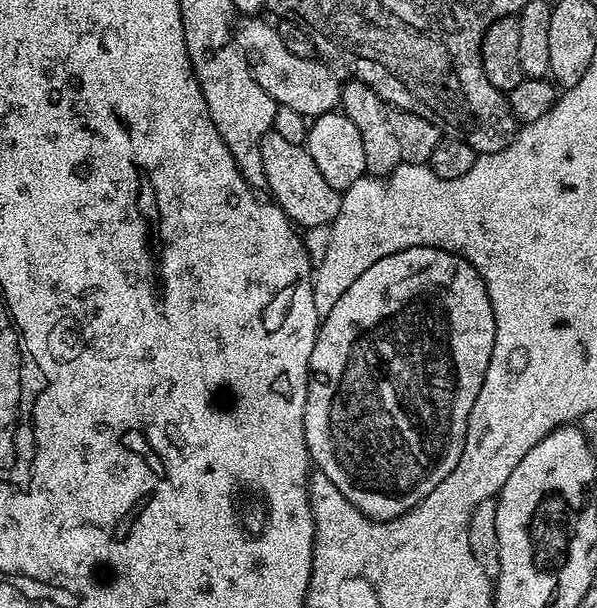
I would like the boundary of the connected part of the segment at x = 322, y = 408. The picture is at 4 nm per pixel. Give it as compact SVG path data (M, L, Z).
M409 247L400 253L380 257L380 261L376 261L376 265L364 269L364 273L360 273L360 277L356 277L356 281L352 281L352 285L348 285L348 289L344 289L340 301L336 301L336 305L332 305L332 313L325 315L318 328L318 336L310 358L310 384L304 405L304 437L310 450L313 466L322 471L324 477L328 477L328 481L332 481L332 485L336 485L336 489L340 489L340 493L344 493L344 497L348 497L348 501L352 501L352 505L356 505L356 509L360 509L360 513L364 513L369 519L395 519L403 515L405 511L411 511L413 507L418 507L420 501L424 501L424 497L428 497L428 493L432 493L432 489L436 489L436 485L440 485L440 481L444 481L444 477L448 477L448 473L452 473L452 469L456 469L456 461L460 461L460 453L464 449L464 441L466 440L468 417L472 413L472 405L478 404L480 385L486 383L488 361L492 361L492 345L495 341L496 317L492 313L492 301L488 297L488 289L484 285L480 273L476 273L469 258L453 255L451 251L437 251L435 247Z

